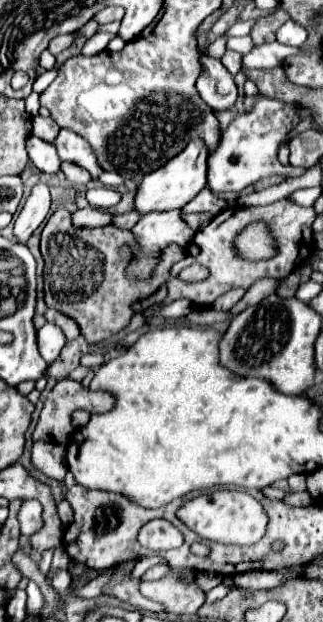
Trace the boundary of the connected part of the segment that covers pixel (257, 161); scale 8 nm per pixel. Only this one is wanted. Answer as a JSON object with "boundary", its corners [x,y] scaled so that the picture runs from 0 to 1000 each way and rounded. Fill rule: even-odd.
{"boundary":[[[805,156],[786,175],[731,188],[693,211],[675,240],[644,252],[644,304],[663,310],[749,307],[830,281],[898,281],[861,259],[861,236],[892,227],[892,211],[916,201],[916,175],[830,156]]]}

